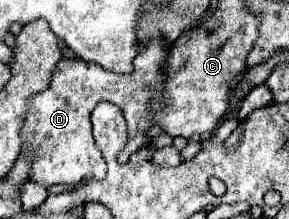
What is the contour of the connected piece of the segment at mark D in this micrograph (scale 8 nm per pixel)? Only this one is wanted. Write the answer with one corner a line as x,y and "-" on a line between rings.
154,39
148,45
140,45
140,55
134,59
134,71
128,75
118,75
114,71
98,69
98,65
86,63
82,59
62,59
52,75
50,87
46,91
30,97
30,101
28,101
26,125
22,129
22,137
24,137
24,151
32,155
30,179
38,185
50,187
50,185
80,185
86,179
102,179
106,175
106,161
92,137
92,123
90,123
90,115
92,115
94,107
102,101
114,103
128,115
128,141
126,141
126,147
118,155
118,163
126,163
134,151
148,145
150,139
144,135
144,131
148,129
148,121
146,121
148,113
146,111
150,111
150,95
148,95
146,87
162,81
162,67
164,67
166,55
168,55
166,45
160,39

